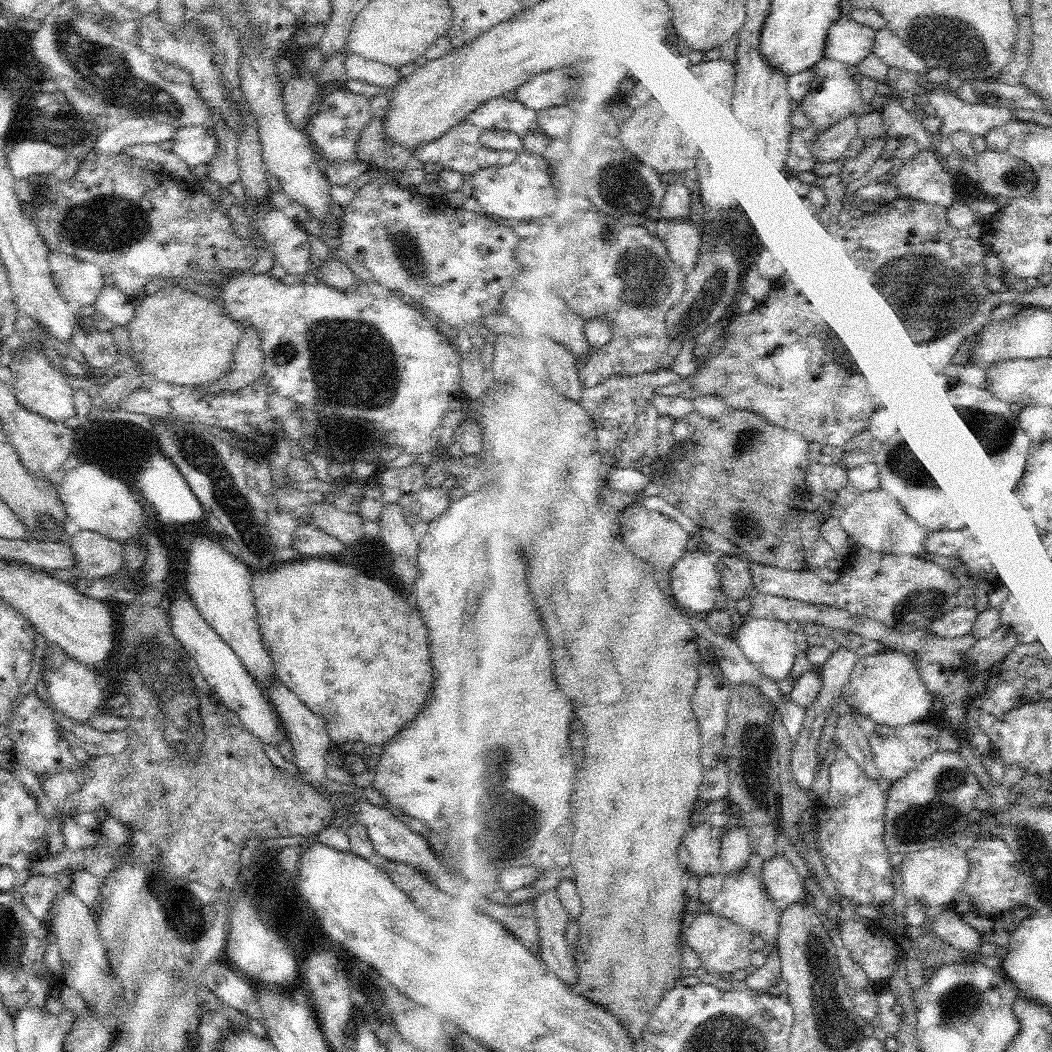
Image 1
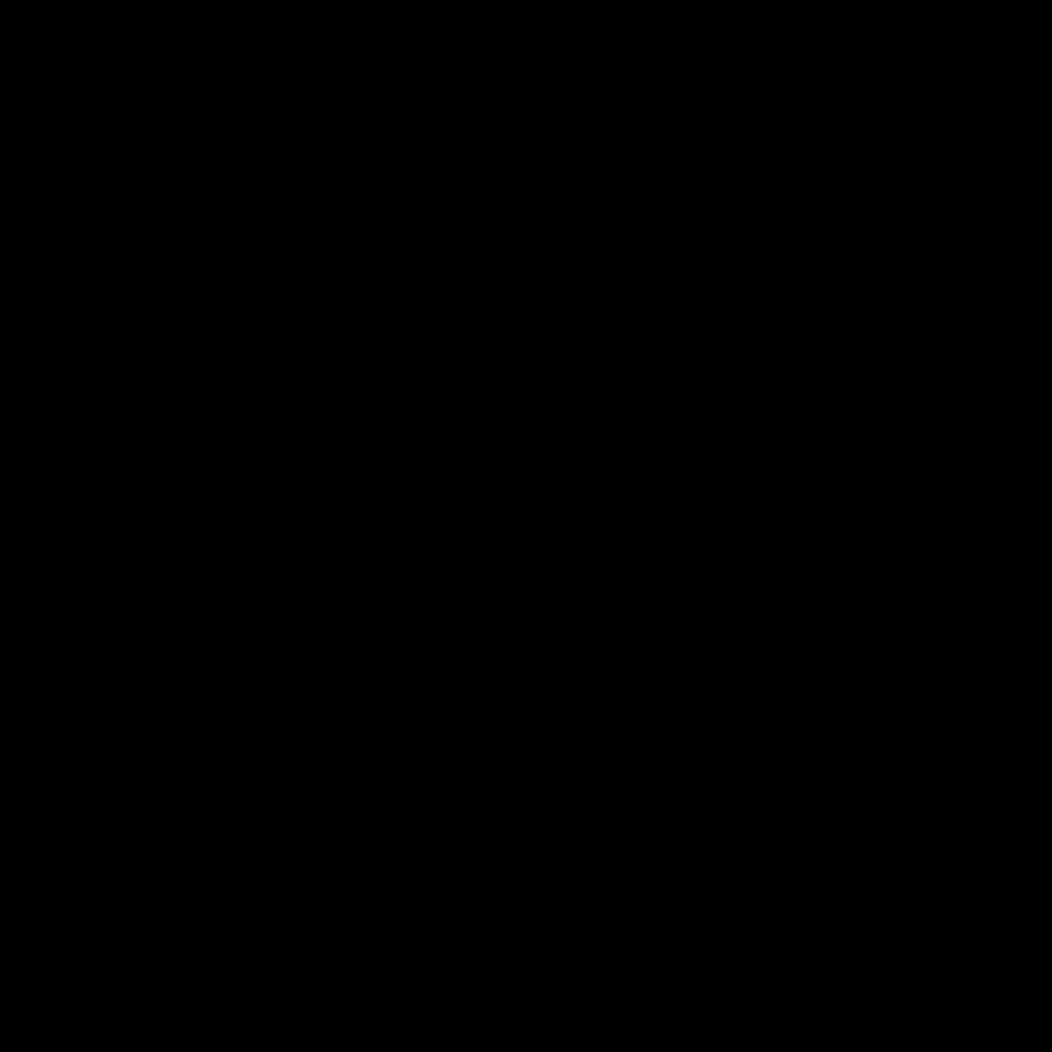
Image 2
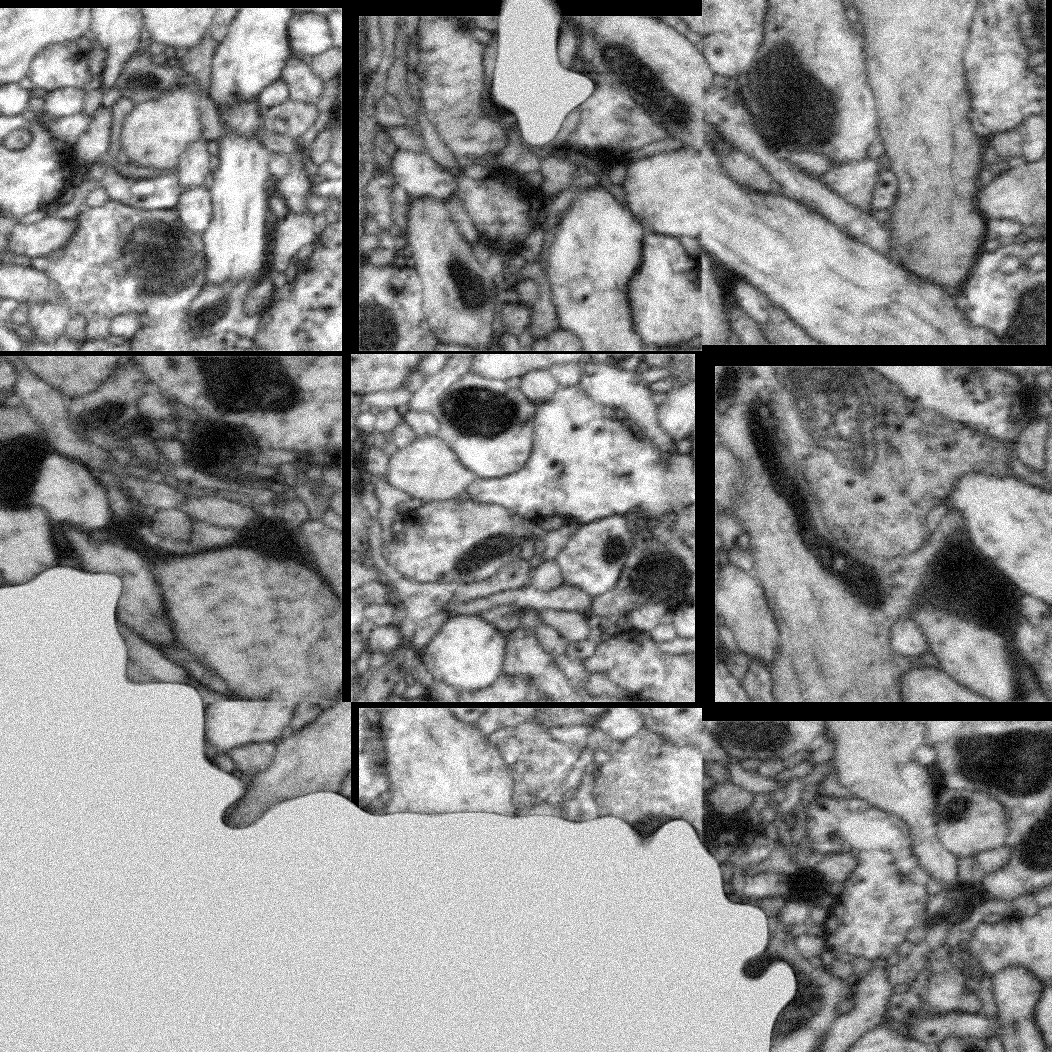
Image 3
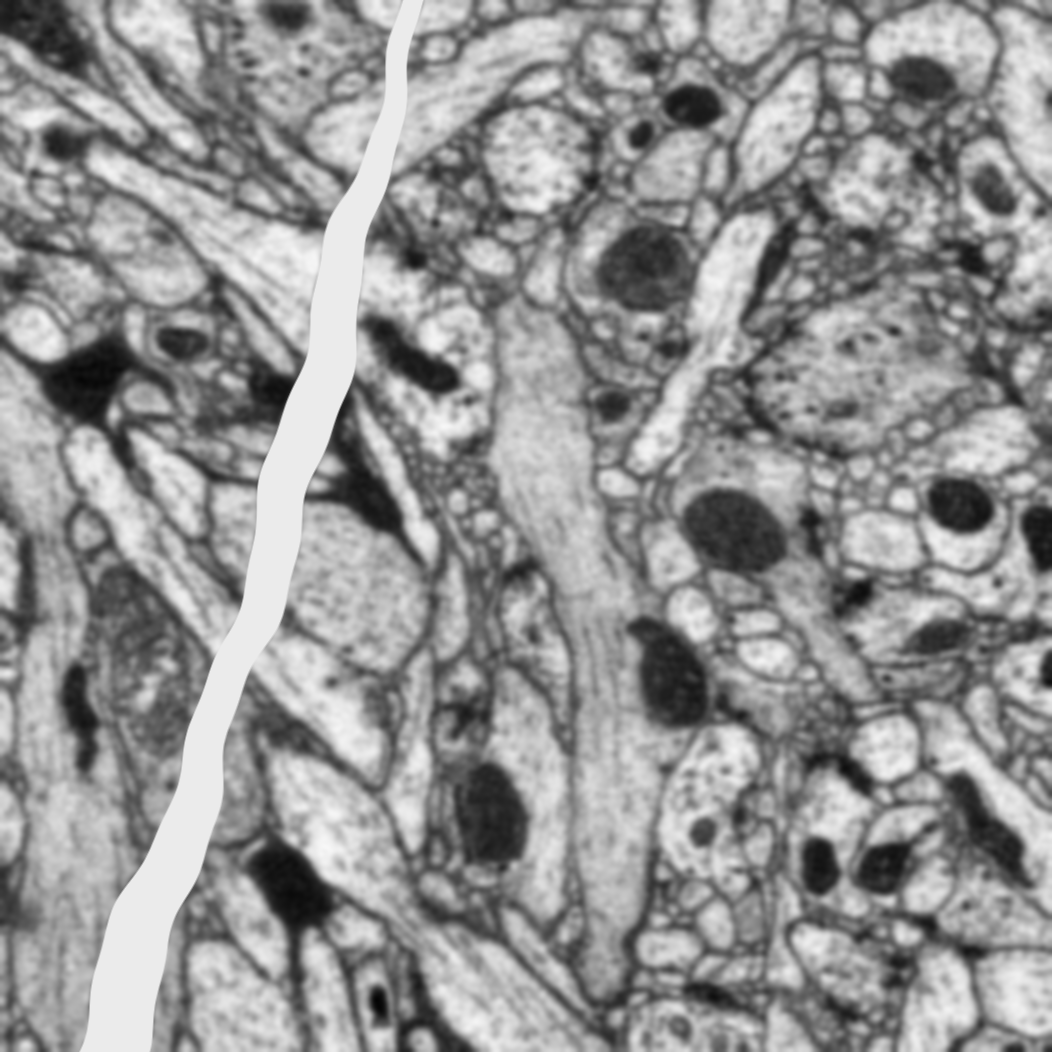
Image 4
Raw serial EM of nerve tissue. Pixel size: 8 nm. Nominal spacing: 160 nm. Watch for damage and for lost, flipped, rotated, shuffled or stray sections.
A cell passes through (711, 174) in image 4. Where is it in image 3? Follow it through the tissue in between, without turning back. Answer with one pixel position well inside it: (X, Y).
(194, 164)

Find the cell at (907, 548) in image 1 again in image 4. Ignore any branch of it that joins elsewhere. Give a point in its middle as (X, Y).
(879, 541)

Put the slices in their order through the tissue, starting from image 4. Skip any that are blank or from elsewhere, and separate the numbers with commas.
4, 3, 1

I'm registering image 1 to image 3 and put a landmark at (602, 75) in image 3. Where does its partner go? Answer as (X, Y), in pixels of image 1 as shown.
(991, 827)

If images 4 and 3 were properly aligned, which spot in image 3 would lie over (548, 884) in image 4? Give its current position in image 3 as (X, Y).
(859, 158)

